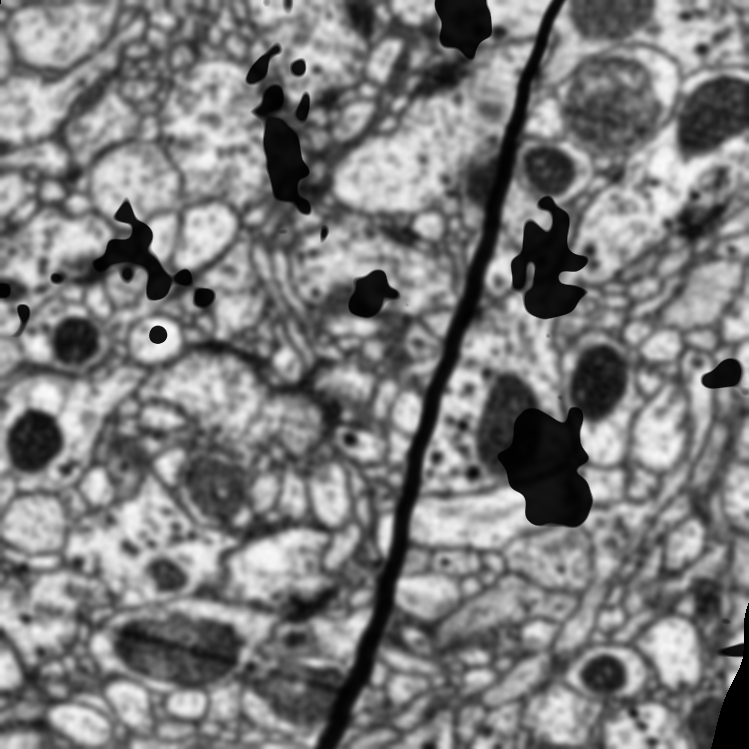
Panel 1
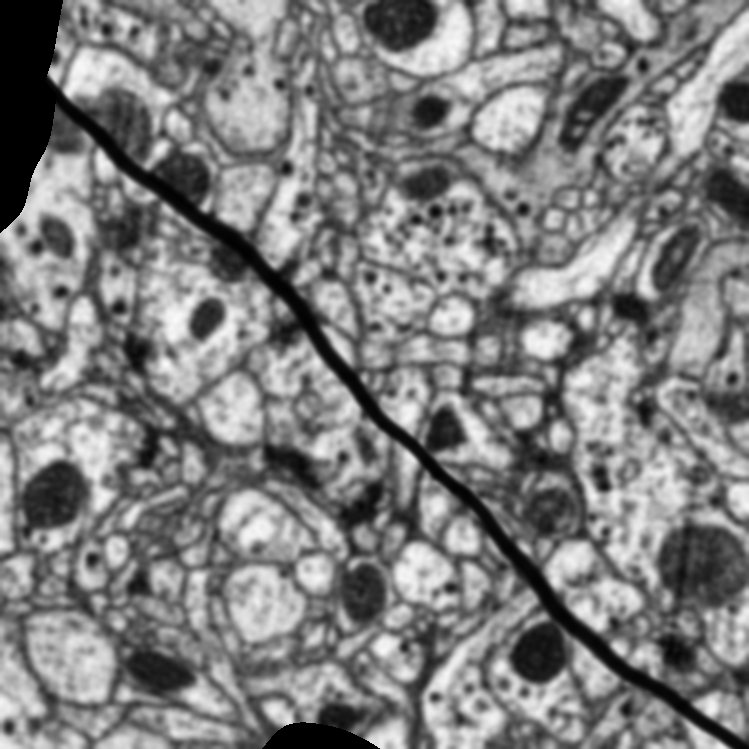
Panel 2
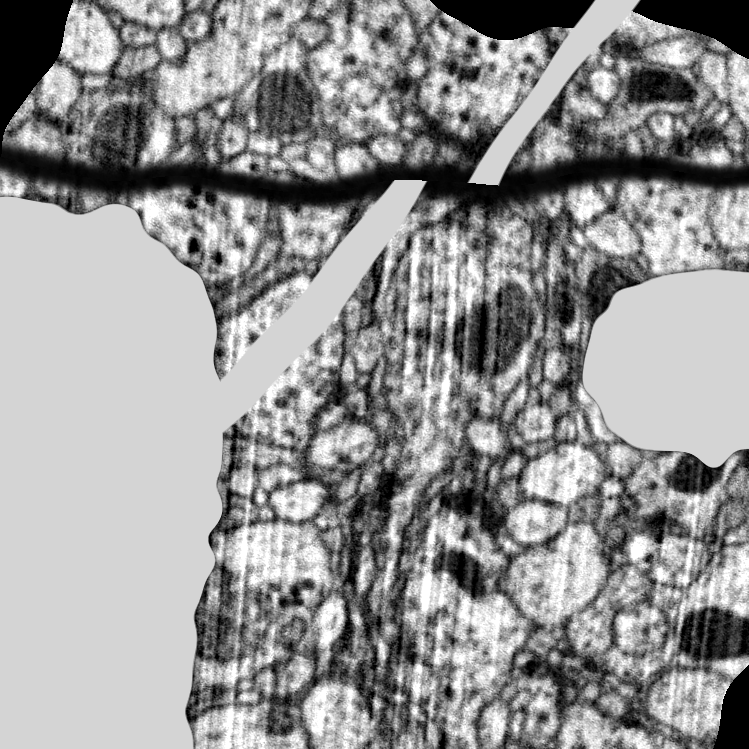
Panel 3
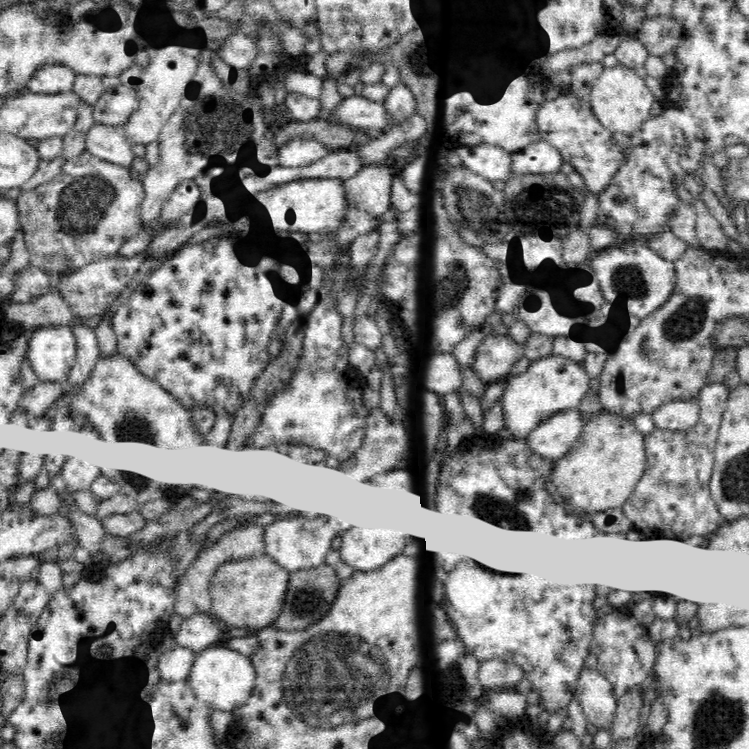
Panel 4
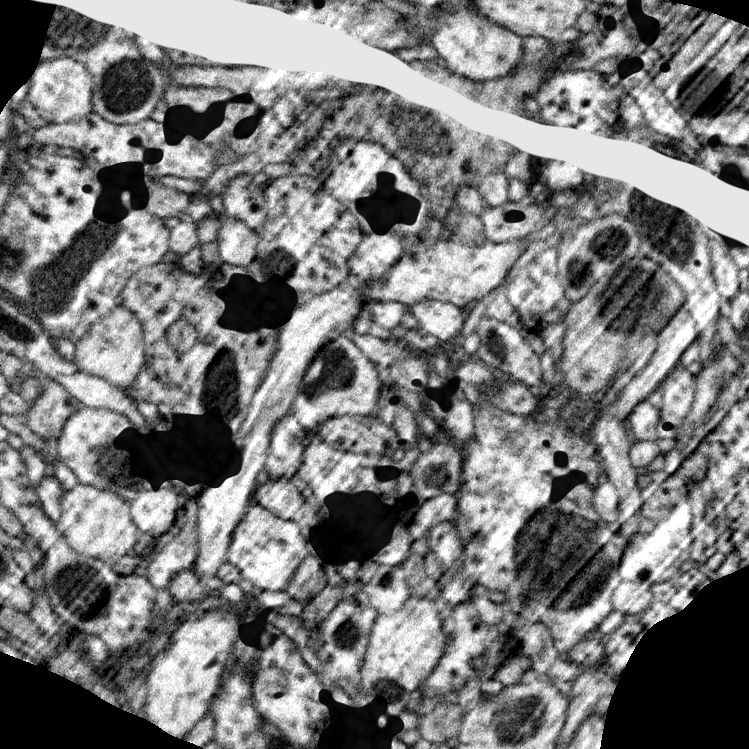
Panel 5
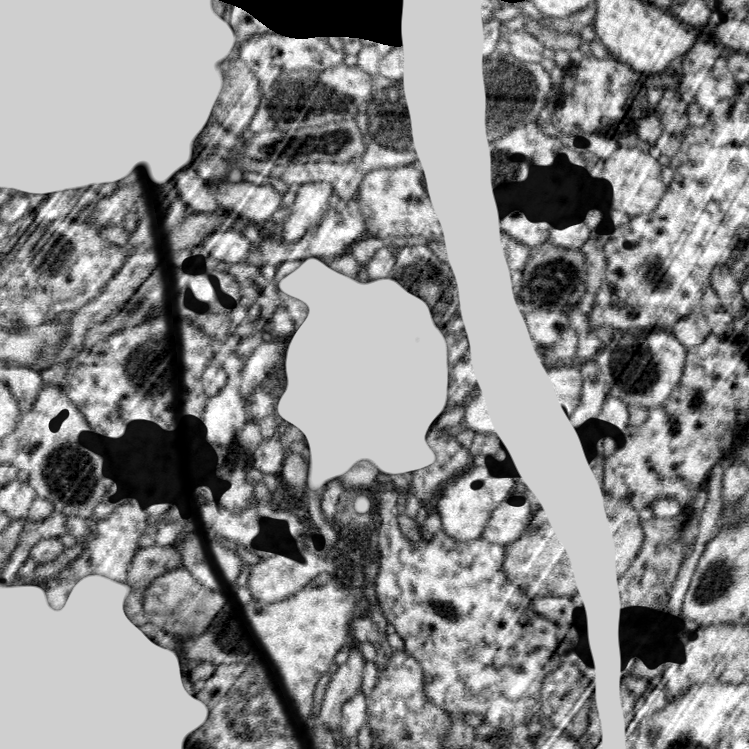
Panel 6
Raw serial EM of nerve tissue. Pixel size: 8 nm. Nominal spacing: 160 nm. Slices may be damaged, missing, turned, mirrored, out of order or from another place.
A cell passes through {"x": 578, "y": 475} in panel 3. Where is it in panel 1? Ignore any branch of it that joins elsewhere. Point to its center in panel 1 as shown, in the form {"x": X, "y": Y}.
{"x": 208, "y": 226}

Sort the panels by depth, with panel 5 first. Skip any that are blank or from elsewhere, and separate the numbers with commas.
5, 2, 1, 6, 4, 3

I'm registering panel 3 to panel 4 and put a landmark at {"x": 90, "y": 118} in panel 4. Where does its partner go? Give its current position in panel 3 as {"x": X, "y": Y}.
{"x": 176, "y": 45}

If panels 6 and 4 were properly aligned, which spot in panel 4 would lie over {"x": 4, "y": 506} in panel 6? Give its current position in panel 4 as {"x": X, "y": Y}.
{"x": 60, "y": 490}

